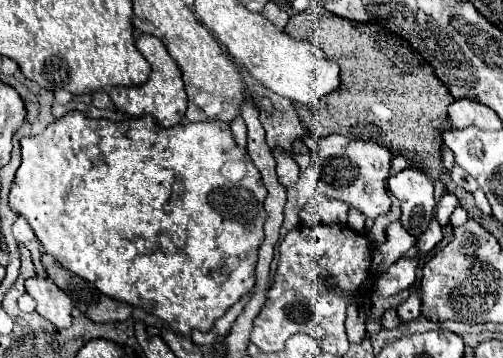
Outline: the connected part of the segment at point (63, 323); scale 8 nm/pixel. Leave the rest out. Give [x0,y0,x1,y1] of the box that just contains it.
[26,277,72,327]

